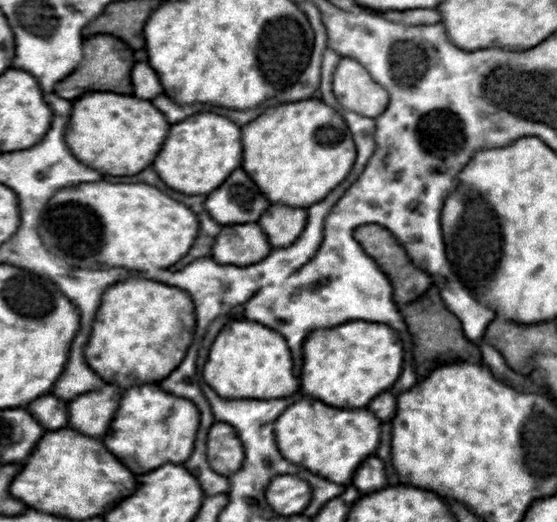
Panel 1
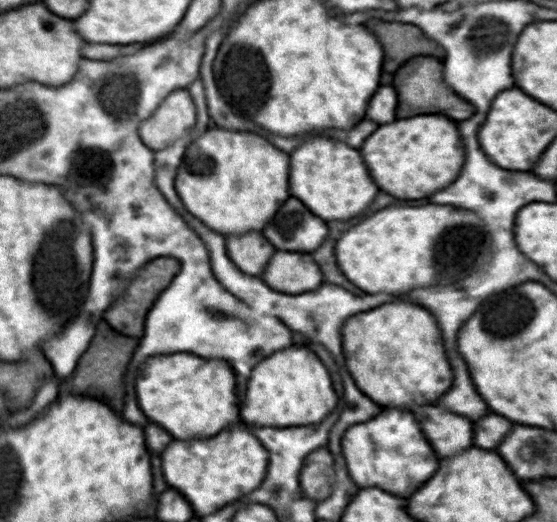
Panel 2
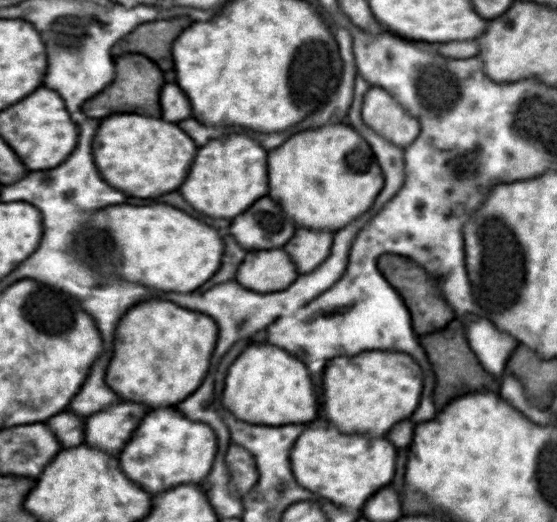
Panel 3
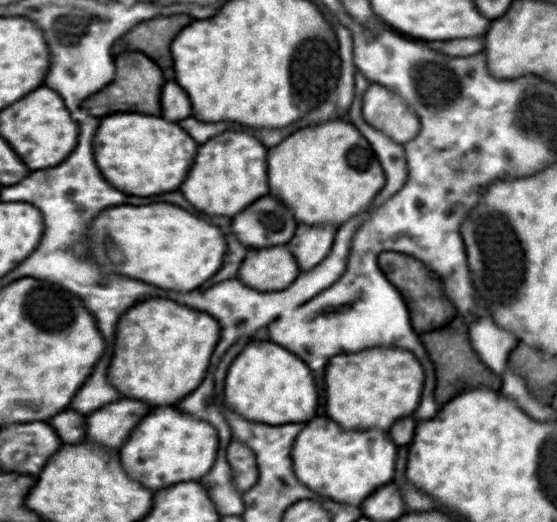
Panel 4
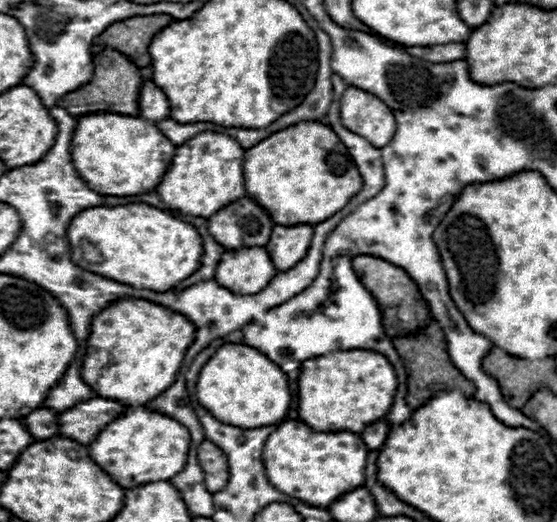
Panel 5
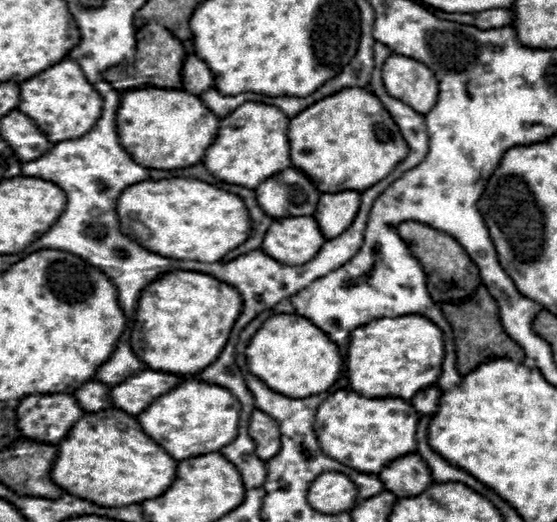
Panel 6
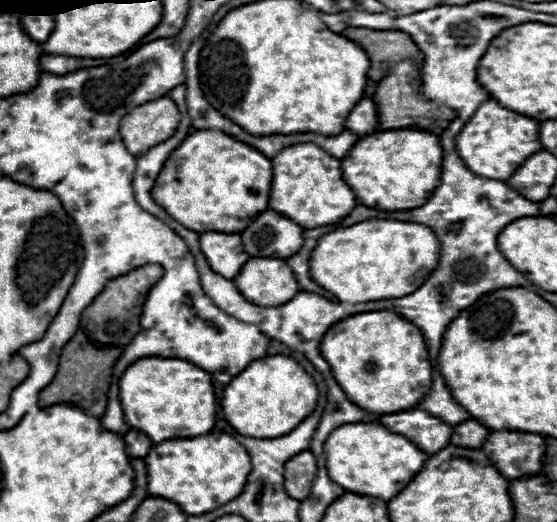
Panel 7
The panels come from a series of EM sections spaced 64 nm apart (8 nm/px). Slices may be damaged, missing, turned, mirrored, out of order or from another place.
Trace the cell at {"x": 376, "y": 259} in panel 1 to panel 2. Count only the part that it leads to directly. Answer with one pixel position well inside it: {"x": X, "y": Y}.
{"x": 127, "y": 315}

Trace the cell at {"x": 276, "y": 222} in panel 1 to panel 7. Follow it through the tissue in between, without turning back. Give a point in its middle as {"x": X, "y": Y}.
{"x": 223, "y": 251}

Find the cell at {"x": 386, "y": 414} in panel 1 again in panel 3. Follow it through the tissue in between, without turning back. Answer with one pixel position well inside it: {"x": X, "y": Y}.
{"x": 401, "y": 438}

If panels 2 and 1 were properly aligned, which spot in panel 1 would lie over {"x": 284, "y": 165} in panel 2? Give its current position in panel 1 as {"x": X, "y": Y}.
{"x": 246, "y": 136}

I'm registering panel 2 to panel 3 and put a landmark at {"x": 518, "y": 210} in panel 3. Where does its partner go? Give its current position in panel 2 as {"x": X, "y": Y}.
{"x": 38, "y": 210}

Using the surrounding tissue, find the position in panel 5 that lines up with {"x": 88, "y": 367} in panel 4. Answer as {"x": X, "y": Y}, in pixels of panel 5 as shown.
{"x": 60, "y": 367}

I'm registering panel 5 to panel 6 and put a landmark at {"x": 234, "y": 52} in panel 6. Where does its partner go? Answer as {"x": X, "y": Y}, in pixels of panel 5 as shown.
{"x": 191, "y": 79}

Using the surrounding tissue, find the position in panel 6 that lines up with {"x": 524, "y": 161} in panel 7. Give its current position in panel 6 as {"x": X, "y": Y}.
{"x": 35, "y": 121}

